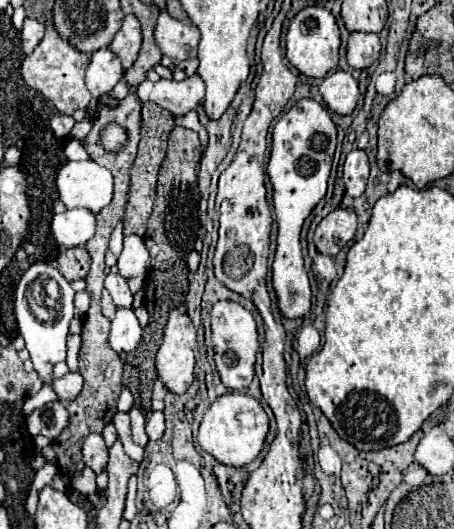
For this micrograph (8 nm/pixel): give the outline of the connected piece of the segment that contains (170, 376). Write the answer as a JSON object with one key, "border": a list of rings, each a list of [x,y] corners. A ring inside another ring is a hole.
{"border":[[[172,309],[156,355],[156,371],[172,393],[186,393],[194,381],[196,329],[186,313]]]}

